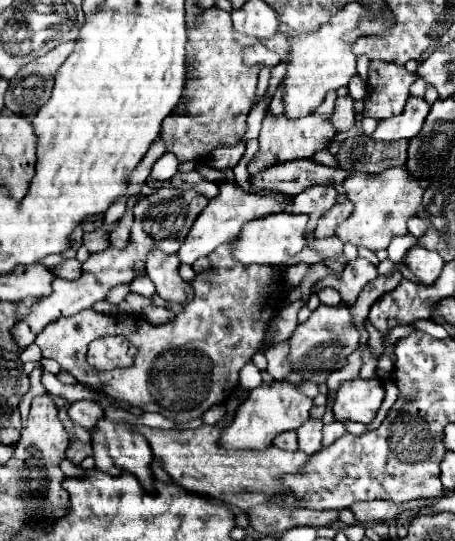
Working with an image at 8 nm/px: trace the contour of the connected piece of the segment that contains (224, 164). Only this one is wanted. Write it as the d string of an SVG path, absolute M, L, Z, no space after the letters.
M243 141L233 145L233 147L219 147L219 149L213 151L209 165L215 167L215 169L229 169L229 167L233 169L241 161L243 153L245 153L245 143Z

